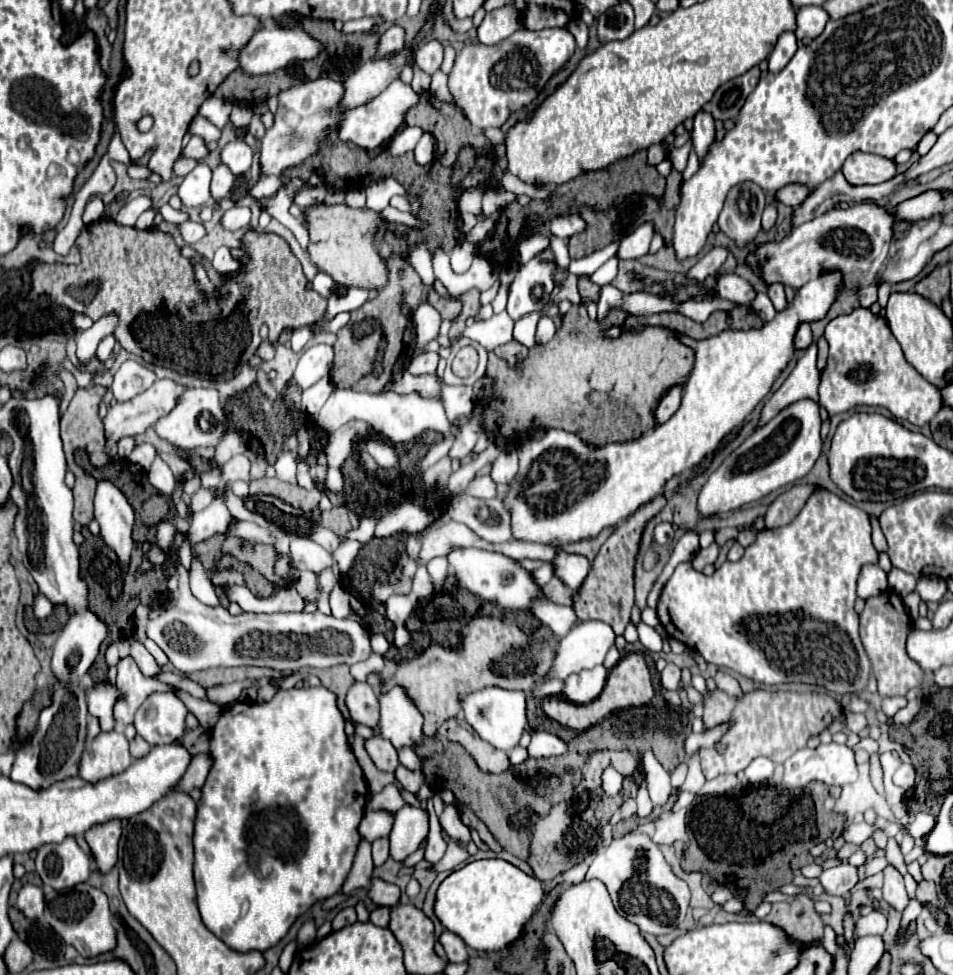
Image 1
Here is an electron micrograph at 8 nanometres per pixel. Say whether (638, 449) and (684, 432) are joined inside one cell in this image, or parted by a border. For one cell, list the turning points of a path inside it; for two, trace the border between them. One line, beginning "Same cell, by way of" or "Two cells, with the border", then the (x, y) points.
Same cell, by way of (656, 439)

